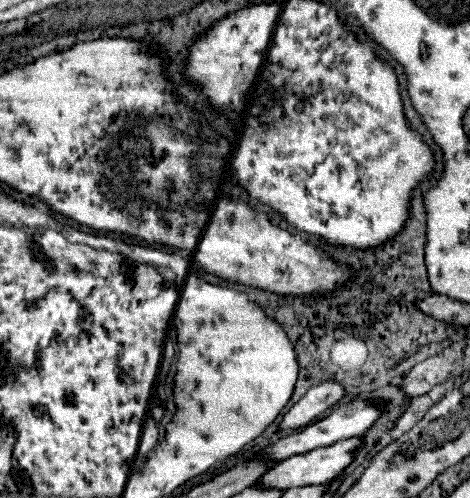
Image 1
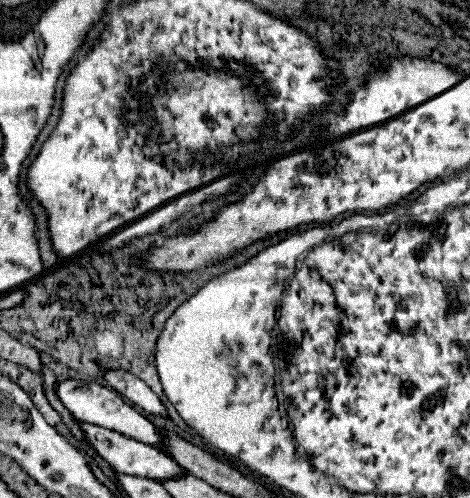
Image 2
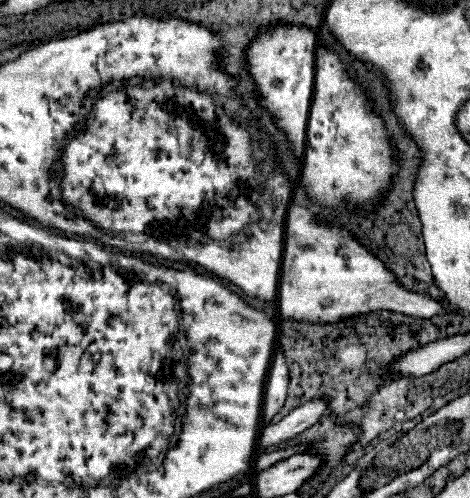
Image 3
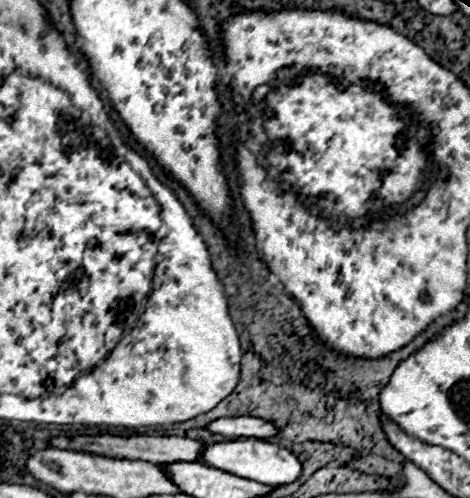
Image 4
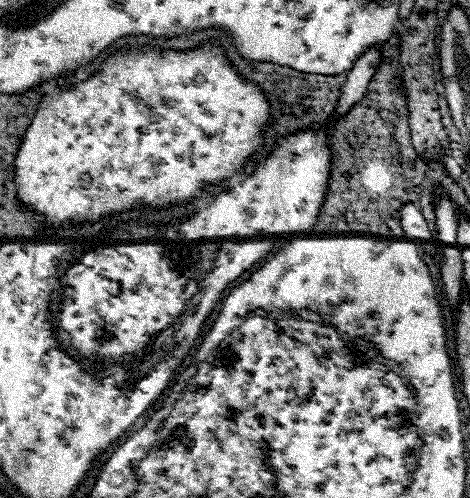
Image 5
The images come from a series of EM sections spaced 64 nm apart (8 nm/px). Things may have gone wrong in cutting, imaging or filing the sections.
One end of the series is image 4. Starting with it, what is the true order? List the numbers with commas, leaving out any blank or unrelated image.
4, 2, 1, 5, 3

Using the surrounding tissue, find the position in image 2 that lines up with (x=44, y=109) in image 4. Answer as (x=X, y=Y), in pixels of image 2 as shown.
(x=465, y=226)

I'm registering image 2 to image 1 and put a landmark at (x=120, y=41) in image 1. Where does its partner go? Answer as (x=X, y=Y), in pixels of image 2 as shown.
(x=366, y=45)

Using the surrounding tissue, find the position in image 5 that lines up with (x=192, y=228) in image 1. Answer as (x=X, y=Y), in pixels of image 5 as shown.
(x=195, y=282)

